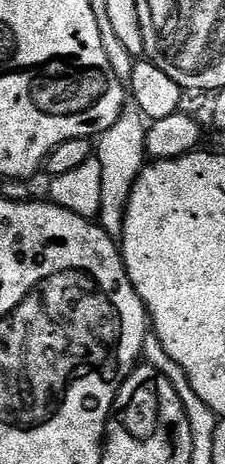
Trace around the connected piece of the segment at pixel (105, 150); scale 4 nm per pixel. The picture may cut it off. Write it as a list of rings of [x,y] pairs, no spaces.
[[[125,101],[122,116],[114,124],[114,128],[106,128],[94,142],[94,158],[102,168],[102,200],[98,215],[98,225],[107,234],[120,236],[124,233],[124,217],[130,200],[130,192],[140,173],[143,172],[148,158],[146,136],[148,126],[145,115],[140,113],[135,102]]]

